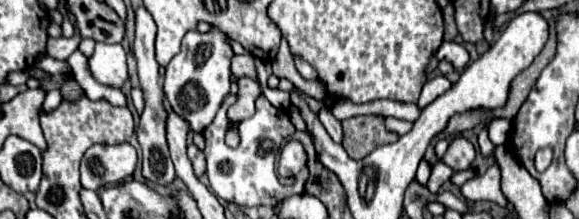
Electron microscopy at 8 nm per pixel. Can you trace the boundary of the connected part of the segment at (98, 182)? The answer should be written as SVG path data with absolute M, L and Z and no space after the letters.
M130 143L92 145L80 165L82 187L100 189L108 183L118 183L130 177L136 169L136 149Z

